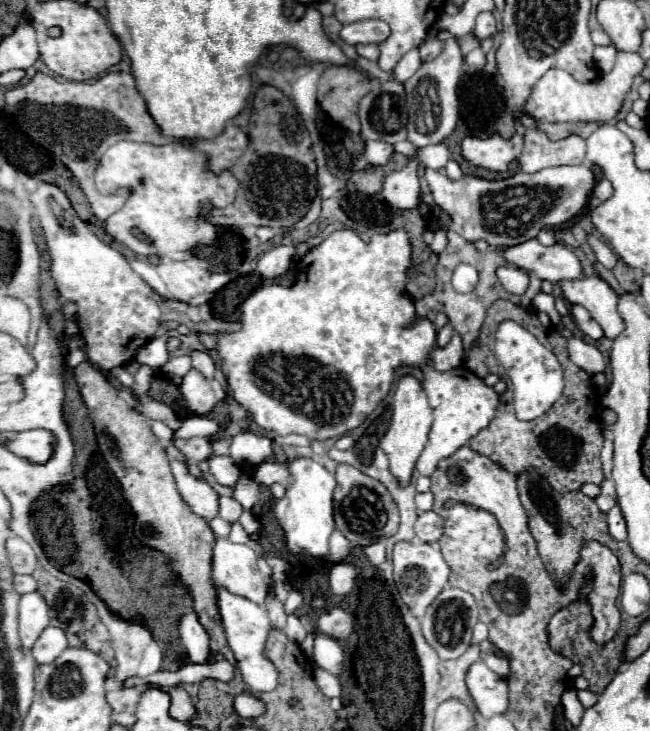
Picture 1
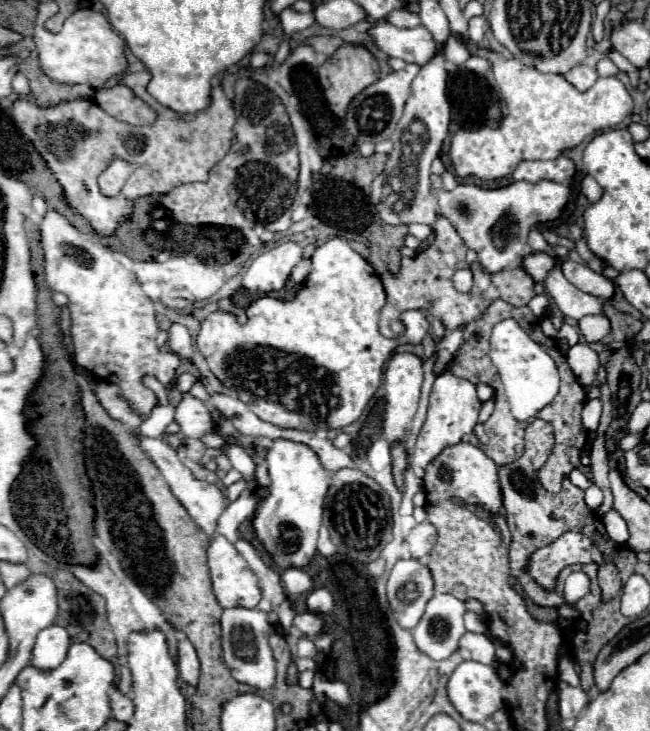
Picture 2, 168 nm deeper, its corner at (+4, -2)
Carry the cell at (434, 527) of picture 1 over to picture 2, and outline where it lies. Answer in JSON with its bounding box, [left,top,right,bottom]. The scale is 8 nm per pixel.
[406,522,436,560]

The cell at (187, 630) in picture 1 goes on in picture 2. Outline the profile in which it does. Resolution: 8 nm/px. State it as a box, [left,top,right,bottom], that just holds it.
[178,642,200,686]

